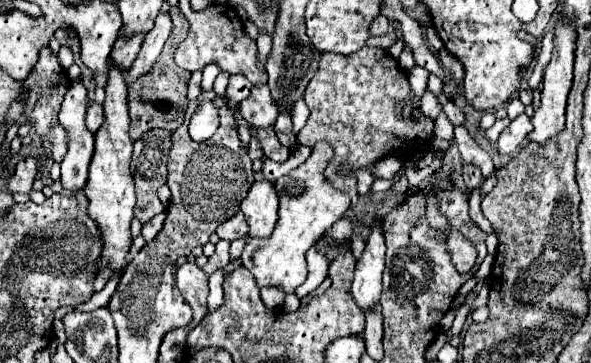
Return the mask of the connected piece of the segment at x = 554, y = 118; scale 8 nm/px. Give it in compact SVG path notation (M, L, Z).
M559 17L555 23L555 47L553 47L553 57L545 69L543 75L543 89L541 89L541 105L533 113L533 131L527 135L529 141L545 145L551 137L559 135L565 129L565 105L567 105L567 95L571 91L571 81L573 81L573 51L575 51L575 29L573 25L565 25Z

